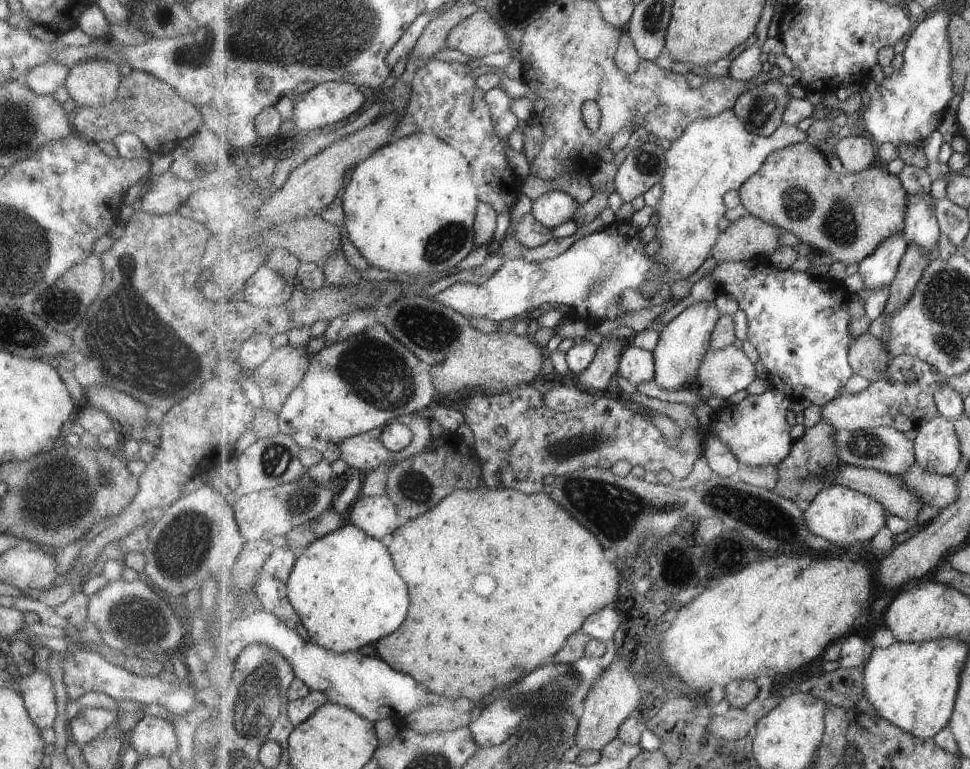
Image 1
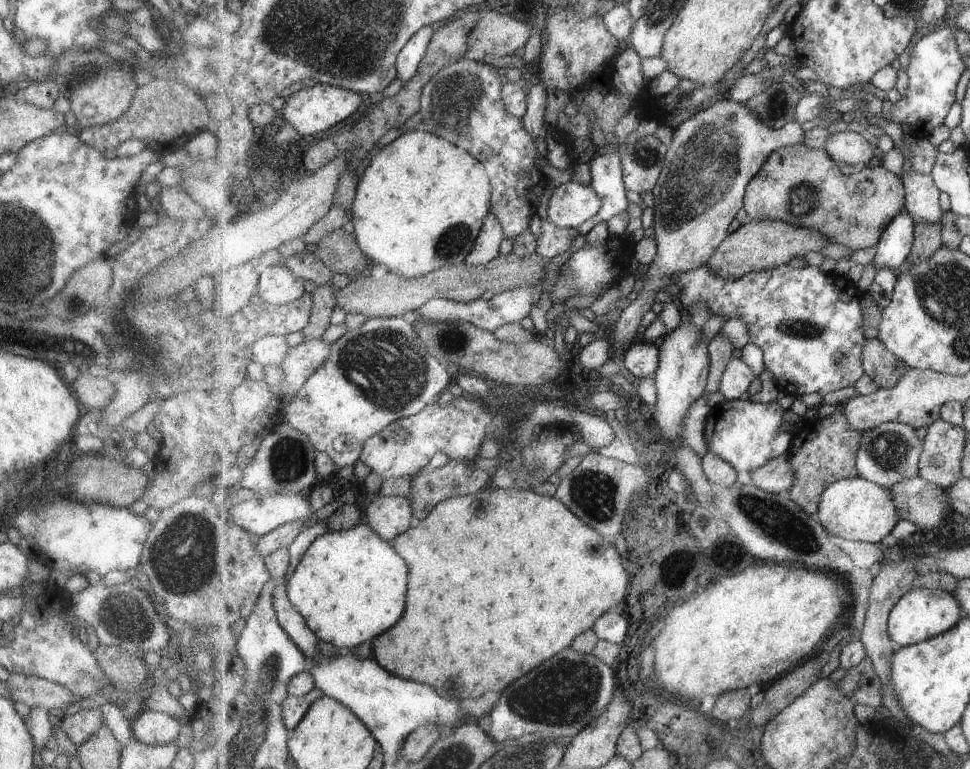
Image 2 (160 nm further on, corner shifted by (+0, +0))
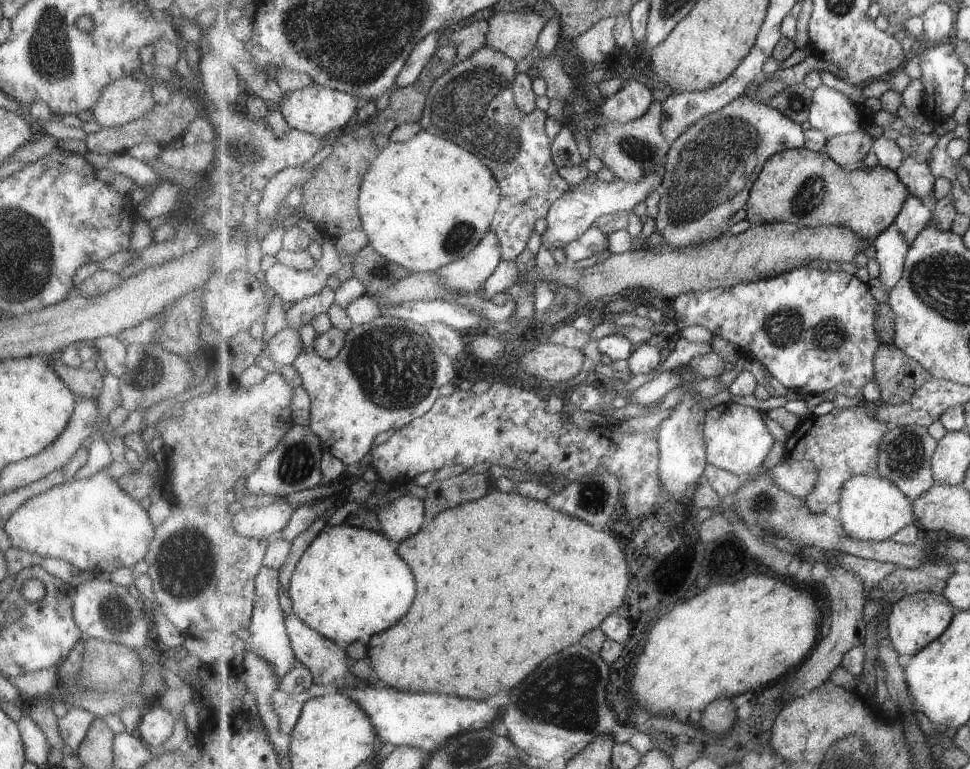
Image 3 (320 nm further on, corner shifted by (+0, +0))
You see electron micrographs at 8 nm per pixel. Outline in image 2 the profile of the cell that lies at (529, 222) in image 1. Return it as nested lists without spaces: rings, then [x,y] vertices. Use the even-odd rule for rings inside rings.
[[[547,220],[541,224],[537,253],[548,260],[555,256],[561,256],[567,250],[573,250],[573,242],[580,234],[581,232],[575,228],[560,227]]]

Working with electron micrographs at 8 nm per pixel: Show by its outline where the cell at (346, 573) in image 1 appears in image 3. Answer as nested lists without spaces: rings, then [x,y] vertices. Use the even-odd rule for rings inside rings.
[[[347,522],[325,525],[297,563],[288,590],[293,614],[339,645],[346,646],[359,640],[367,646],[372,637],[397,624],[409,612],[417,596],[413,572],[406,559],[398,553],[399,547],[400,542],[390,539],[381,531],[364,529]]]

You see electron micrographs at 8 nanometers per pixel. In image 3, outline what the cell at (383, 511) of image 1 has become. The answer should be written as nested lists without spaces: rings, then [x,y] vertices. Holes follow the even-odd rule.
[[[403,495],[377,509],[382,532],[397,542],[415,536],[427,523],[426,502]]]

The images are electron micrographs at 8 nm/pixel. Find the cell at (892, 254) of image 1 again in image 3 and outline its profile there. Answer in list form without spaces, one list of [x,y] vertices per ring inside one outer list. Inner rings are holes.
[[[909,193],[906,204],[895,222],[912,243],[932,222],[934,216],[931,208],[921,200],[921,197],[915,193]]]

